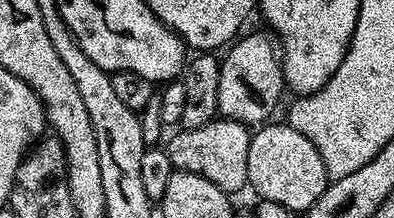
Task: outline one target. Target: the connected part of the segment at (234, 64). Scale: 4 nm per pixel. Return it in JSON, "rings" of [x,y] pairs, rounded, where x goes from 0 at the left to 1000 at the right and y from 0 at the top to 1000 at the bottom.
{"rings":[[[627,151],[604,165],[569,229],[571,261],[558,266],[551,509],[563,541],[602,555],[624,583],[652,583],[690,541],[683,532],[701,509],[713,422],[726,422],[728,394],[713,335],[713,266],[695,174],[670,170],[662,151]]]}

